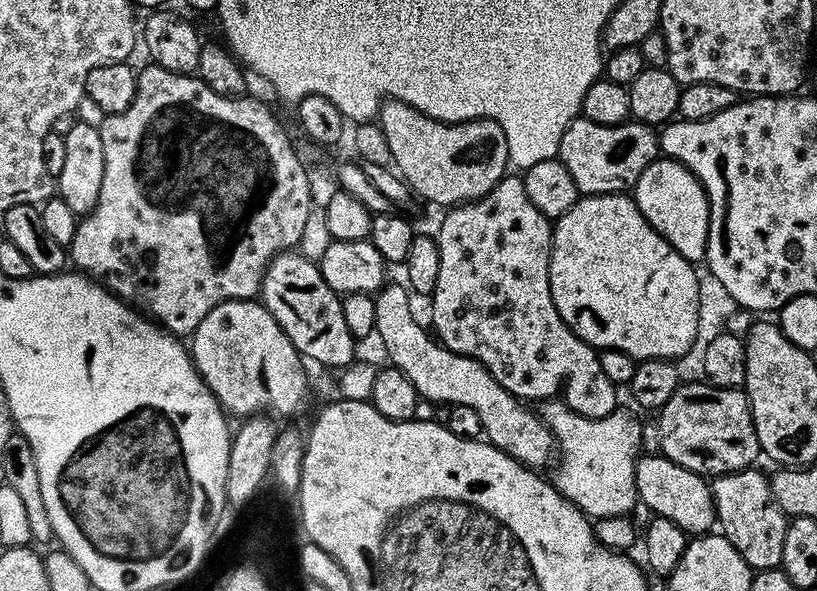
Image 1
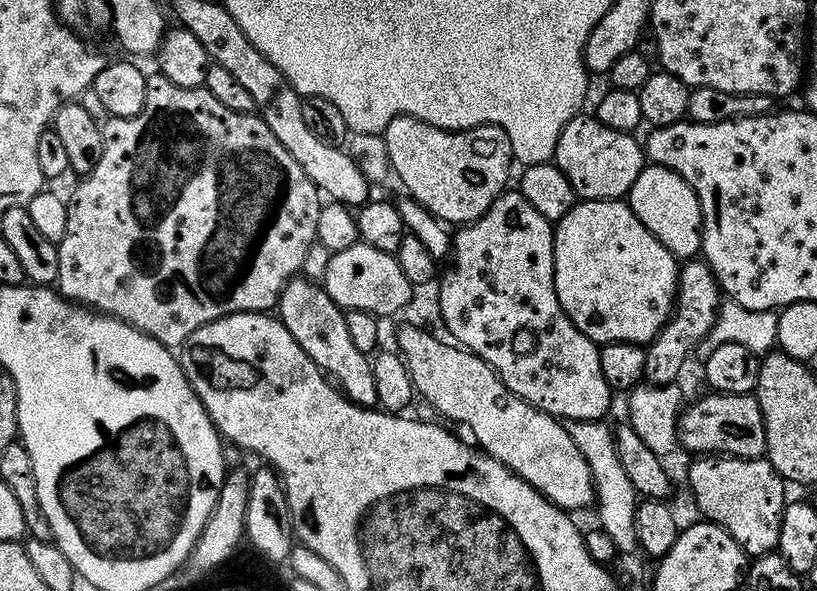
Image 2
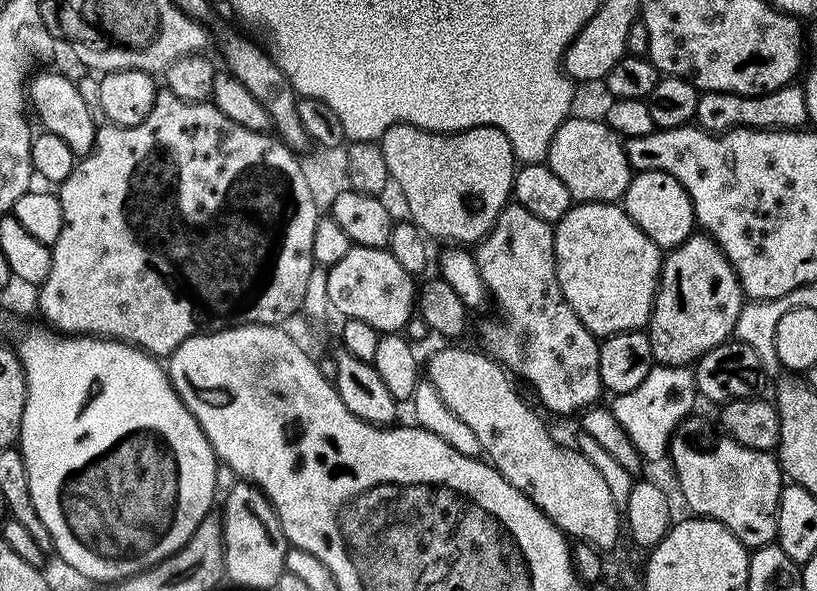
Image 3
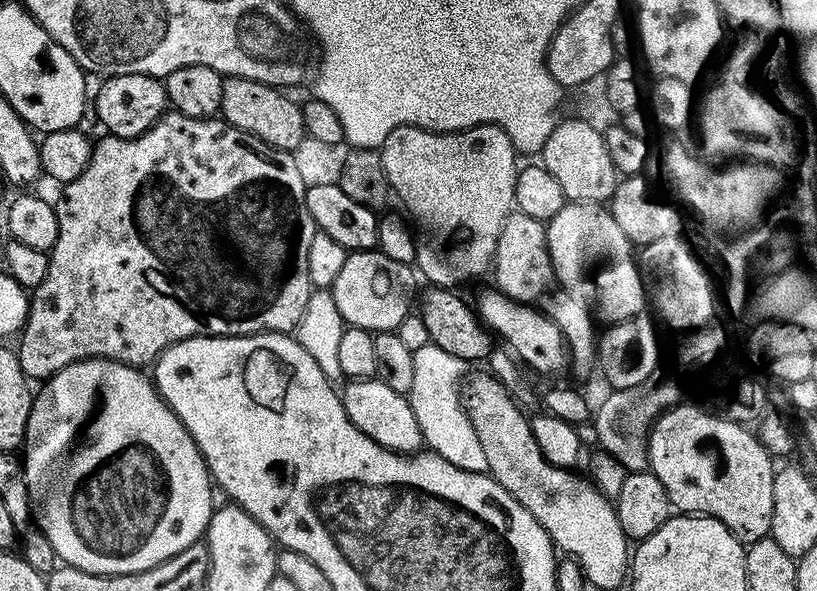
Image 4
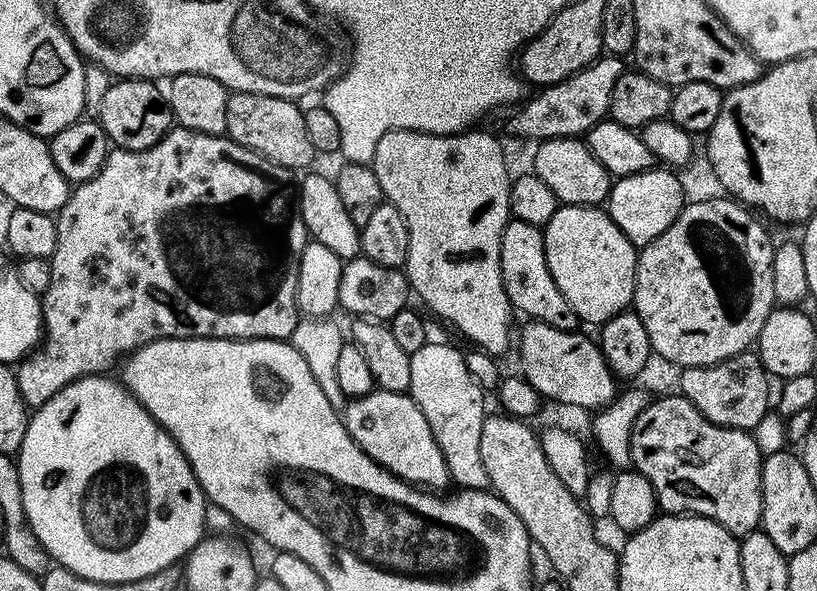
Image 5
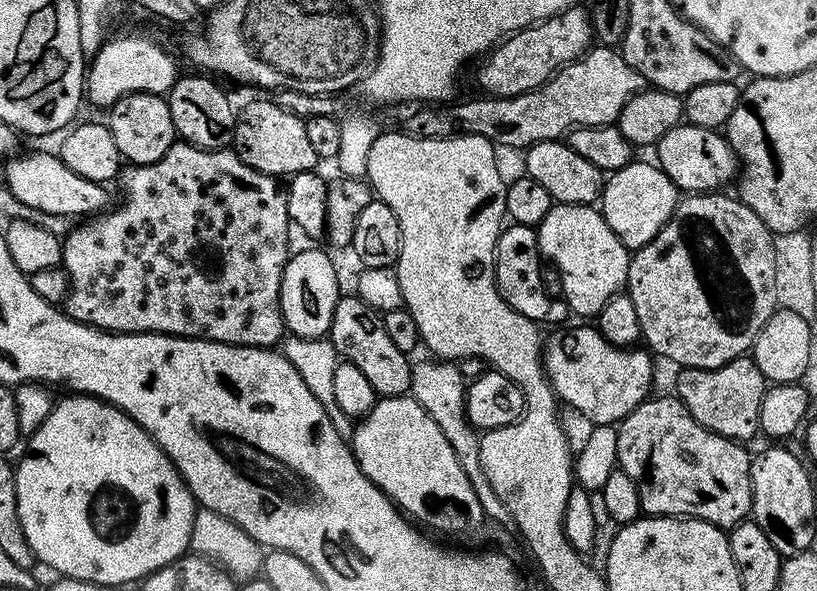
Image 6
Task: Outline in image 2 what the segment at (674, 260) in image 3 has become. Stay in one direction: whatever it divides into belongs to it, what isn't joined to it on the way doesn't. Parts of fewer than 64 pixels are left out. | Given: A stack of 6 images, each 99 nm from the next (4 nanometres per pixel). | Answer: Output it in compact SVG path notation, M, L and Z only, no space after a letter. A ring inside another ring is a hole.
M692 258L679 269L678 287L674 311L666 321L660 333L645 347L646 370L644 380L649 385L674 384L678 366L682 360L693 353L693 347L699 343L714 326L717 309L722 303L720 285L703 259Z

